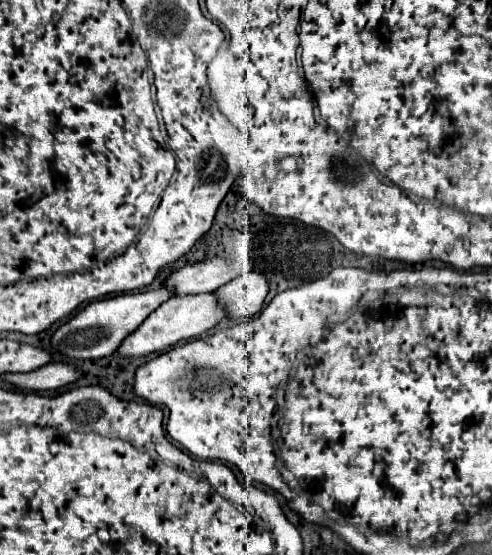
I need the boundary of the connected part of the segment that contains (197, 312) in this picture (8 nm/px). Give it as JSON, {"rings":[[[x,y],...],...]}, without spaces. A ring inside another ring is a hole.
{"rings":[[[197,294],[197,296],[177,296],[171,298],[167,302],[163,302],[157,310],[153,310],[143,324],[131,332],[121,346],[113,352],[115,356],[123,356],[123,358],[141,358],[141,356],[149,356],[153,352],[163,352],[171,346],[175,346],[181,340],[187,338],[195,338],[201,336],[203,332],[211,330],[215,324],[219,324],[223,320],[223,312],[215,302],[213,294]]]}

